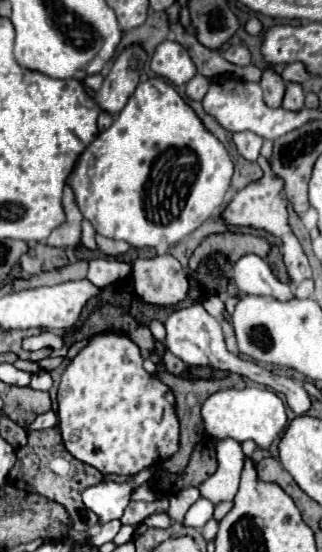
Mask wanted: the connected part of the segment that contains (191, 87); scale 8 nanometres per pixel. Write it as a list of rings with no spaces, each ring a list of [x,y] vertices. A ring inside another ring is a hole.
[[[196,74],[196,76],[186,84],[186,96],[200,102],[200,100],[204,98],[204,94],[208,92],[208,88],[210,88],[210,80],[204,78],[202,74]]]

